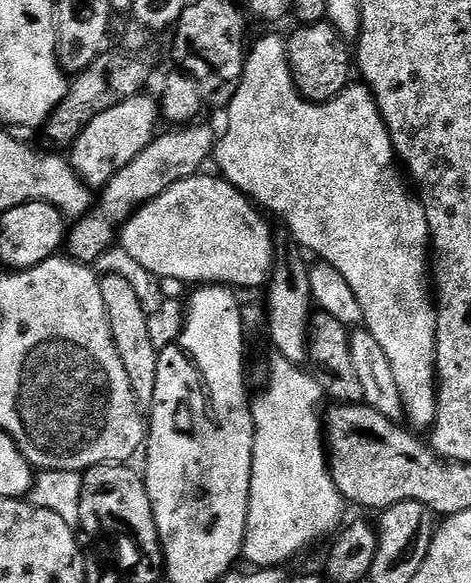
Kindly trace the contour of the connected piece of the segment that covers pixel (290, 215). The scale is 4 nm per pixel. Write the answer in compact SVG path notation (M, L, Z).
M262 37L254 46L249 46L240 87L224 116L226 134L223 137L221 134L212 154L213 164L218 164L217 172L255 206L286 221L295 237L291 238L303 250L311 249L315 258L336 267L336 271L348 279L348 287L352 287L356 299L360 299L365 329L376 335L376 343L384 347L384 355L388 355L388 363L392 363L405 420L410 420L415 430L429 430L438 414L438 310L432 300L432 281L428 276L430 228L422 202L398 174L394 144L376 99L365 84L354 83L331 101L307 101L299 95L290 74L286 41Z

